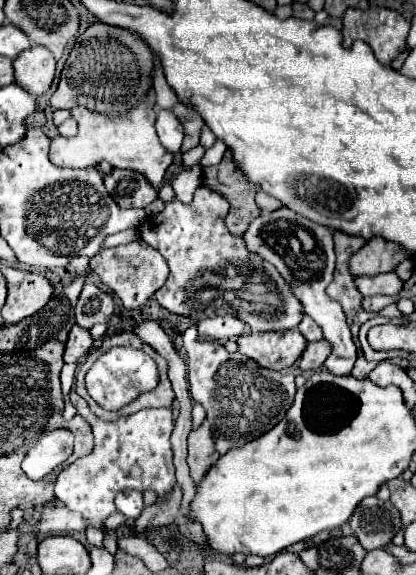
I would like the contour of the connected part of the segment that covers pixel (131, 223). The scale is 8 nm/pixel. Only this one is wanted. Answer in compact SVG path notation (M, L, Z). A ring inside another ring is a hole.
M115 205L107 207L111 211L105 211L107 217L103 221L103 235L111 235L111 233L117 233L117 231L125 231L127 229L139 229L141 221L147 217L147 213L143 209L129 209L129 211L123 211Z

